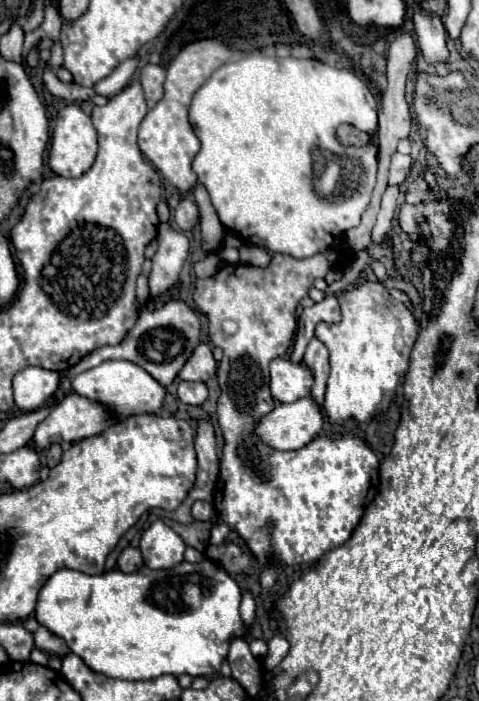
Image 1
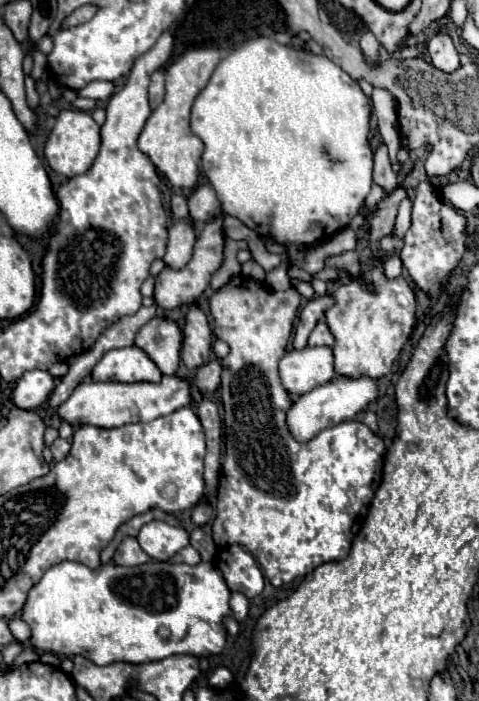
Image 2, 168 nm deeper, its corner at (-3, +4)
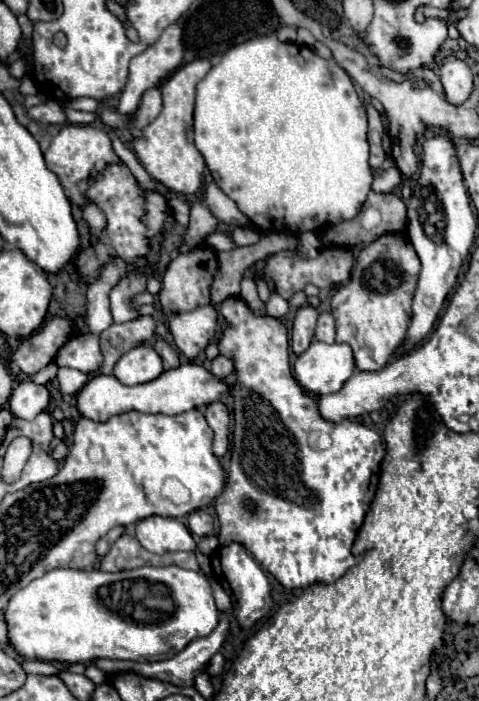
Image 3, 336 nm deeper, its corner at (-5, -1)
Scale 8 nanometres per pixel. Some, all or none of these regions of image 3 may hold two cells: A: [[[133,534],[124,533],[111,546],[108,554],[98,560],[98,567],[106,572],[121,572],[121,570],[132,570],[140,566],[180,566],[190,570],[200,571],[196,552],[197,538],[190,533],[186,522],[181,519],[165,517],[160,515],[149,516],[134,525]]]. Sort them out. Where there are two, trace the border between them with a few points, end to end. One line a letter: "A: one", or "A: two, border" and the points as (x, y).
A: two, border (133, 533), (136, 540), (153, 553), (161, 554), (178, 550), (193, 552)

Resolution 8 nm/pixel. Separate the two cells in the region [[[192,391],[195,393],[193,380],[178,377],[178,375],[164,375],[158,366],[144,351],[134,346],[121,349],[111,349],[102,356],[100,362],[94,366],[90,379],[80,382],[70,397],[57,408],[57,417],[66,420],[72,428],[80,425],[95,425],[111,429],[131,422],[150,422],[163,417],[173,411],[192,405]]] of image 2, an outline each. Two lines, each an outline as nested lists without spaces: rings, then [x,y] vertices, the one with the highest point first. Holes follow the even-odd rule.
[[[134,346],[111,349],[94,366],[90,379],[95,381],[114,381],[119,383],[159,382],[163,373],[144,351]]]
[[[162,375],[159,382],[140,381],[119,383],[114,381],[80,382],[70,397],[57,408],[57,417],[66,420],[72,428],[80,425],[95,425],[111,429],[131,422],[150,422],[173,411],[192,405],[192,391],[195,393],[193,380],[178,375]]]

